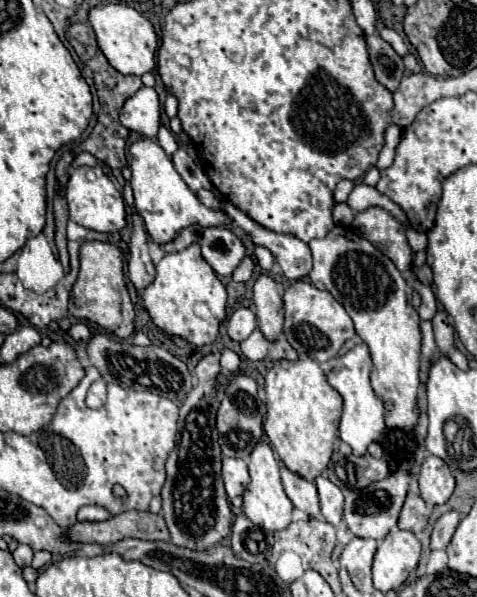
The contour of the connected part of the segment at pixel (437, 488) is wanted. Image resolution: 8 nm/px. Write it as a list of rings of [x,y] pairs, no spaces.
[[[428,456],[420,466],[418,488],[426,504],[444,504],[454,492],[454,476],[446,462],[436,456]]]

